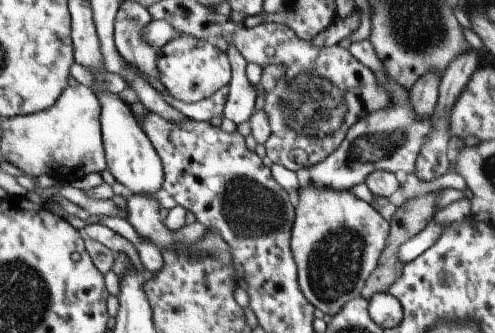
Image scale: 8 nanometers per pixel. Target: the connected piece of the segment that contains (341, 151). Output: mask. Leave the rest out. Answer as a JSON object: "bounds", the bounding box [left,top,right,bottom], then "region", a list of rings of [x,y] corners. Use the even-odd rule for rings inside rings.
{"bounds":[300,39,436,191],"region":[[[367,39],[350,44],[348,51],[353,55],[353,58],[356,58],[362,65],[365,65],[371,71],[371,74],[374,74],[376,82],[383,87],[383,90],[390,97],[390,103],[382,109],[374,110],[362,117],[358,117],[358,119],[347,128],[343,140],[333,152],[322,162],[318,162],[312,167],[302,171],[300,175],[302,184],[315,185],[319,188],[329,187],[338,191],[349,191],[350,188],[353,188],[356,184],[364,182],[364,178],[373,171],[411,173],[415,159],[421,147],[424,145],[427,135],[431,132],[433,121],[436,118],[436,114],[433,112],[426,117],[420,117],[418,114],[415,114],[415,111],[411,108],[408,101],[410,99],[410,92],[386,75],[384,62],[376,55],[371,43]]]}

